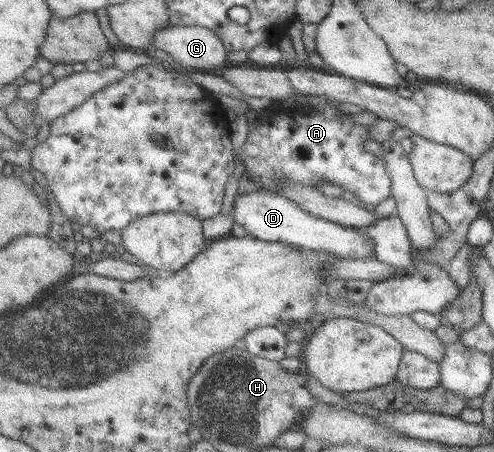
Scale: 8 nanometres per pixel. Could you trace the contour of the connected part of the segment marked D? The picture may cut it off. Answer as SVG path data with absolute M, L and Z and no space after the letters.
M267 189L242 193L234 203L235 221L249 234L262 240L290 243L306 250L326 251L347 258L375 256L376 243L368 233L361 233L357 227L345 227L311 215L287 196Z

